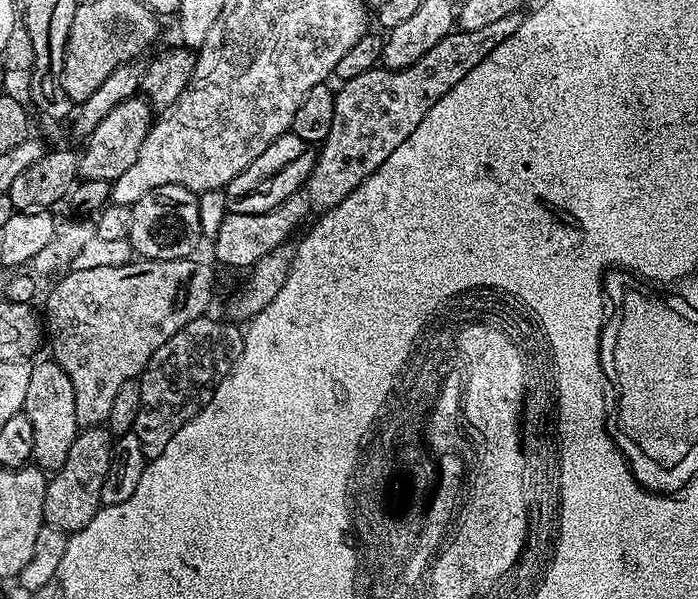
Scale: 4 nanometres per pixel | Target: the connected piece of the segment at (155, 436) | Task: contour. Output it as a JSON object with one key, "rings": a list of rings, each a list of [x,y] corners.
{"rings":[[[211,315],[199,316],[194,322],[182,326],[174,338],[162,342],[158,350],[150,358],[147,368],[140,373],[140,405],[138,406],[138,418],[134,422],[132,431],[138,434],[138,442],[142,442],[142,450],[148,460],[158,458],[162,450],[166,450],[166,442],[182,430],[182,426],[193,423],[198,414],[206,406],[206,402],[214,394],[214,390],[226,378],[226,374],[238,362],[244,345],[244,332],[235,323],[224,320],[211,320]]]}

